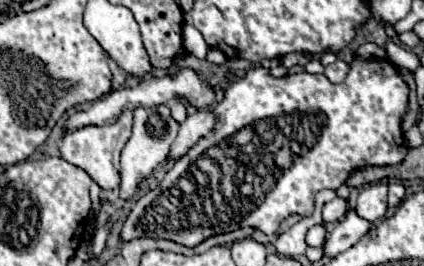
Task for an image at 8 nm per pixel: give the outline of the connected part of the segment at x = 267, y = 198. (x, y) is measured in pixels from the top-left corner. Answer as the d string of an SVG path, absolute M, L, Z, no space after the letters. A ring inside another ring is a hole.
M354 60L344 82L332 84L324 74L288 74L272 78L266 68L250 68L244 78L232 82L224 98L214 106L216 126L202 136L176 164L164 180L136 200L122 224L120 240L164 238L184 246L196 246L214 234L238 228L256 228L274 234L290 214L310 216L314 196L322 188L340 188L352 170L364 166L400 164L408 152L400 128L400 118L408 106L408 86L388 60Z

